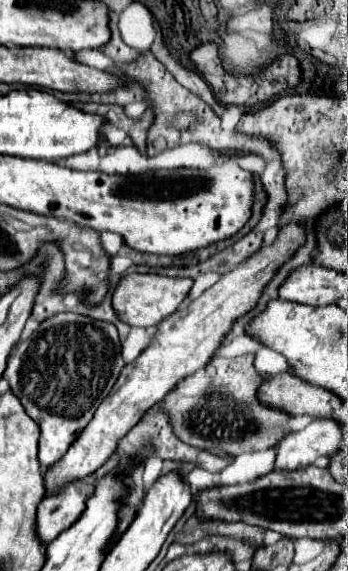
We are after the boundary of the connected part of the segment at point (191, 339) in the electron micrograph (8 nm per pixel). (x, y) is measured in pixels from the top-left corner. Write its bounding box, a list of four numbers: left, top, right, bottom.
[44,223,304,493]

